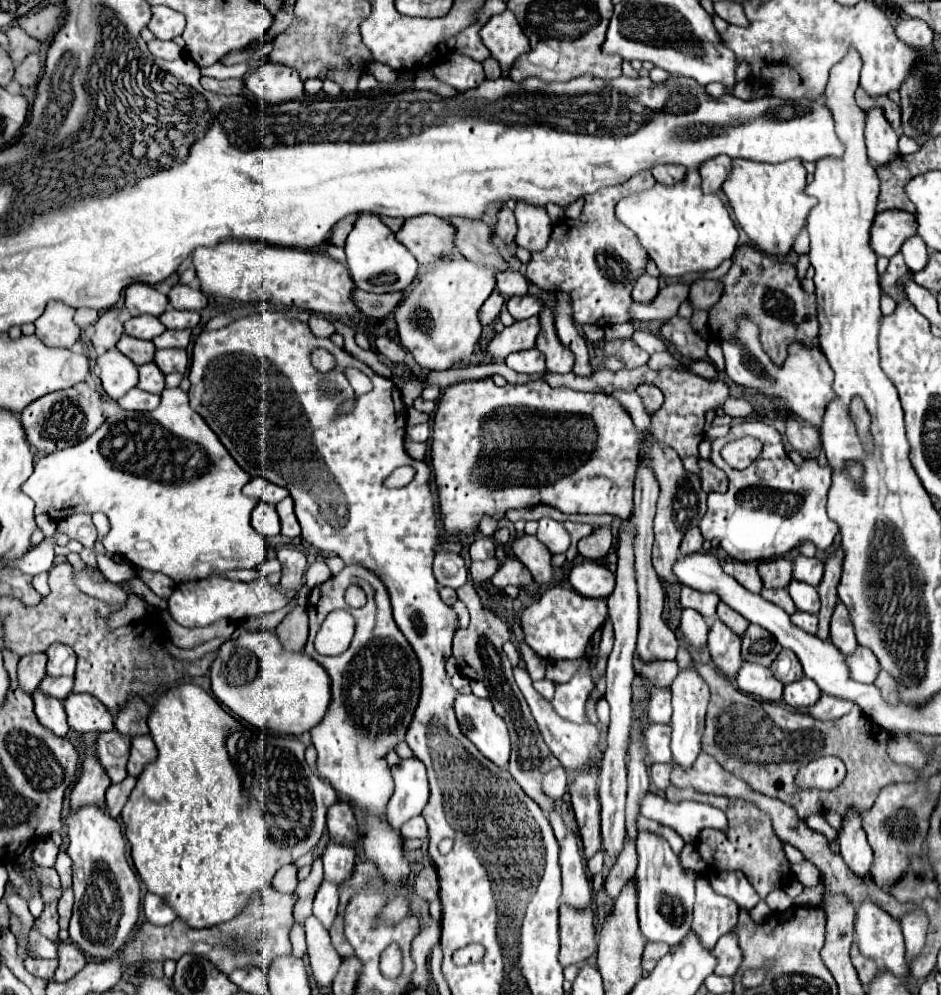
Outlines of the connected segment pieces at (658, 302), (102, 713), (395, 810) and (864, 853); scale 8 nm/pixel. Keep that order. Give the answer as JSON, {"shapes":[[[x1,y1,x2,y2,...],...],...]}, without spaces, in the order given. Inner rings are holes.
{"shapes":[[[668,283,658,291,654,301,650,303,632,303,630,319,638,321,668,321,678,313,680,303,688,297,688,285,682,283]],[[76,695,64,699,68,725,78,733,98,733,114,729,114,719,94,695]],[[402,759,392,767,394,795,386,807,386,819,394,829,400,829,410,817,420,815,428,801,428,777,422,761]],[[850,813,844,817,844,827,842,827,838,841,840,841,840,855,844,857,846,865,854,869,854,873,862,879,870,877,874,855,866,841,866,833,862,831,860,815]]]}

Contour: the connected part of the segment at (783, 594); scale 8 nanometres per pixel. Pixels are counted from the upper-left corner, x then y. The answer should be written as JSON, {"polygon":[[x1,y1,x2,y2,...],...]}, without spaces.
{"polygon":[[762,589,762,593,760,593,760,595,762,595,766,601,770,601,770,603,774,603,774,605,782,607,788,615,792,615,792,613,796,611,794,601,792,601,792,597,790,597,788,589]]}

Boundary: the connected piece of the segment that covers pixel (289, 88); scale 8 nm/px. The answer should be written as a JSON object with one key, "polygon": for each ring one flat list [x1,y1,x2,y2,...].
{"polygon":[[262,61,260,67,246,75,246,87,268,103,282,103,296,99,304,93,304,83,292,67]]}

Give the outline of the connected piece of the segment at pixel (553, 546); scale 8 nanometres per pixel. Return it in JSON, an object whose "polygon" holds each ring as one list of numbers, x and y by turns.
{"polygon":[[544,517,538,521,538,533,536,537,550,549,550,553,562,553,568,549,570,545,570,535,564,531,564,525,550,519,550,517]]}

